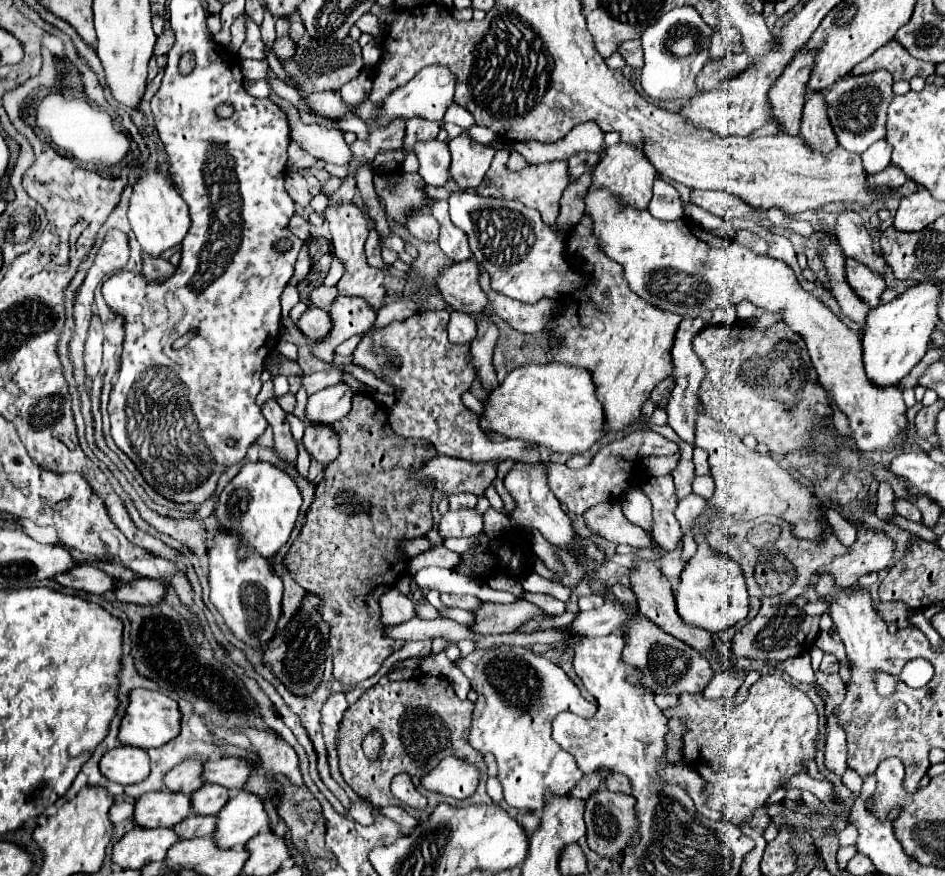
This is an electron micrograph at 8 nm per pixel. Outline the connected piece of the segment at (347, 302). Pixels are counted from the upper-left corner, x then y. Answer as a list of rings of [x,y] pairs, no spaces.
[[[337,296],[327,312],[331,318],[331,330],[325,338],[317,340],[317,344],[311,348],[311,354],[331,362],[333,348],[355,334],[367,332],[375,322],[375,312],[365,300],[351,296]]]

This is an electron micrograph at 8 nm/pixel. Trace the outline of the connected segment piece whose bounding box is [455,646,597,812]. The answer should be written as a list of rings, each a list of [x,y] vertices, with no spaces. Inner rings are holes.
[[[497,646],[475,650],[465,658],[457,658],[455,666],[471,680],[473,690],[479,694],[473,710],[469,744],[479,752],[495,754],[505,802],[517,810],[541,812],[547,794],[569,794],[583,772],[575,758],[553,742],[551,722],[565,710],[591,718],[597,706],[581,696],[579,688],[557,664],[529,648]]]

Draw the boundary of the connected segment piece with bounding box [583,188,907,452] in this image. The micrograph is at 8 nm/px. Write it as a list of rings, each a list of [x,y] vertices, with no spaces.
[[[589,188],[583,196],[585,202],[585,216],[591,218],[593,222],[593,236],[597,238],[599,250],[607,254],[611,260],[623,266],[623,278],[627,280],[629,288],[639,294],[645,302],[651,306],[657,306],[659,310],[675,312],[679,316],[705,316],[713,312],[715,308],[725,308],[727,304],[737,306],[739,302],[747,300],[755,304],[757,308],[763,308],[765,312],[779,312],[779,320],[785,322],[793,332],[801,334],[813,368],[819,374],[821,386],[831,392],[837,400],[839,410],[849,418],[851,430],[855,434],[855,444],[861,452],[891,452],[893,448],[903,448],[903,434],[907,430],[907,418],[905,418],[905,404],[901,398],[901,390],[897,386],[891,388],[877,388],[871,386],[865,368],[863,368],[863,358],[861,358],[861,340],[857,332],[847,328],[837,314],[833,314],[821,300],[817,300],[813,294],[805,292],[795,276],[795,272],[781,260],[773,260],[769,256],[757,256],[749,248],[739,246],[727,238],[713,236],[711,232],[703,230],[701,226],[693,224],[689,218],[679,218],[679,220],[659,220],[649,214],[649,210],[637,210],[633,206],[627,206],[617,198],[611,190],[599,188],[593,190]]]

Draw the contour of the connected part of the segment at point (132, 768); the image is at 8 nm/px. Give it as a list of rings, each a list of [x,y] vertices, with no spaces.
[[[117,746],[103,754],[99,770],[105,778],[121,786],[137,784],[143,782],[143,778],[149,774],[149,756],[141,748]]]

